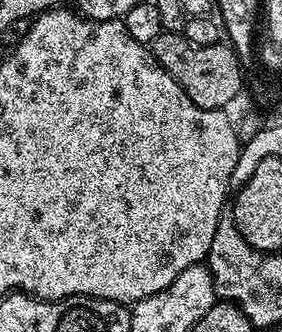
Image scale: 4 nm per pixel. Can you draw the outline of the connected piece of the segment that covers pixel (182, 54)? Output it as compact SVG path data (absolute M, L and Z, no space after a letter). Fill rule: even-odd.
M160 32L150 45L150 55L156 64L162 66L166 74L194 102L205 110L224 110L228 103L245 87L244 71L236 57L236 51L227 43L221 42L210 46L196 46L179 32Z

